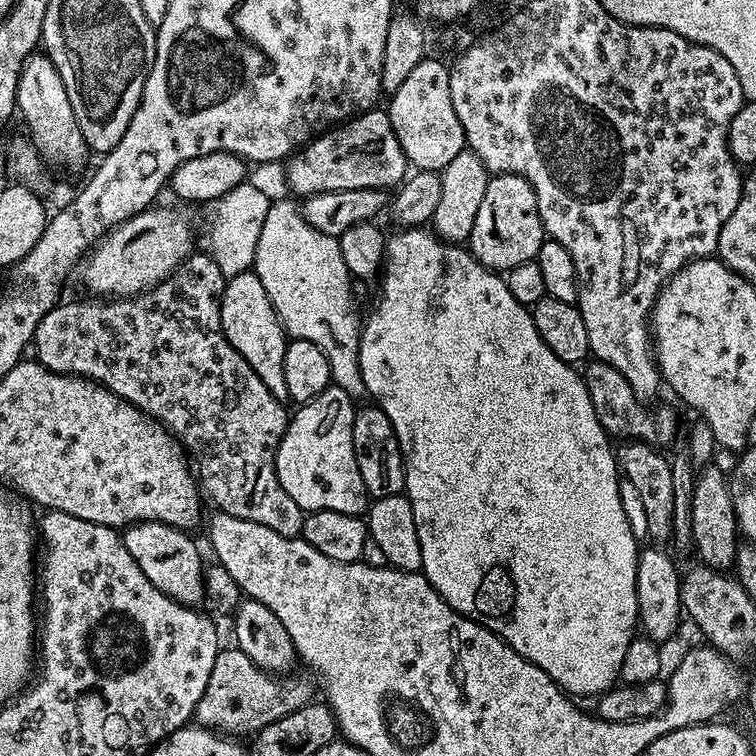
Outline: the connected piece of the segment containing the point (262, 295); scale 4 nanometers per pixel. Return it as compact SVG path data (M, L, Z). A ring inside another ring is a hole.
M255 271L243 272L225 283L220 299L220 317L224 336L230 342L230 346L234 346L234 350L238 350L238 354L242 354L246 362L250 362L250 370L254 370L254 374L262 378L266 390L270 390L274 398L282 402L287 401L286 374L282 374L282 362L286 358L289 337L280 325L280 319L270 298L266 298L266 290L262 290L262 282Z

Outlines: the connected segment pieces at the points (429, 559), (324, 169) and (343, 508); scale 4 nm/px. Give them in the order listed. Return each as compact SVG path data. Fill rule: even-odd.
M427 227L404 228L403 230L396 231L400 232L394 233L393 236L389 235L386 240L386 263L382 269L382 279L379 281L379 284L381 283L380 301L373 306L372 313L366 316L366 319L363 321L360 330L358 362L360 363L364 391L369 397L372 395L376 399L373 400L375 407L381 408L386 414L386 418L390 418L390 422L394 426L394 434L400 443L400 452L404 456L404 492L408 497L410 506L414 510L414 526L418 526L418 542L422 546L422 571L424 577L432 583L434 590L438 590L438 594L453 610L467 616L475 624L481 624L483 628L489 628L493 634L499 636L501 640L505 640L514 651L522 654L522 658L534 662L534 666L541 668L553 682L564 689L565 693L571 694L573 697L589 696L589 698L595 698L601 692L608 691L609 688L613 687L620 680L622 658L626 658L626 650L637 635L640 618L638 614L638 598L636 597L638 543L636 544L636 536L632 533L632 524L628 521L628 512L624 509L624 500L620 497L622 476L618 471L616 454L613 445L610 443L610 437L598 422L598 414L594 414L594 402L590 398L588 387L584 385L583 375L573 365L562 362L562 358L558 358L558 354L554 354L554 350L550 350L550 346L546 346L546 342L542 342L542 338L532 321L531 311L525 305L520 304L518 298L514 298L514 294L510 294L510 290L506 286L504 276L501 273L479 264L467 247L450 244L447 240L441 240L435 232Z
M384 110L364 112L361 116L336 125L335 128L329 128L327 132L323 132L314 140L309 140L303 148L287 157L287 164L288 184L297 192L295 195L300 198L307 198L323 192L337 192L338 190L362 190L363 188L392 190L403 184L410 172L406 154L402 150L402 146L398 146L394 126L390 122L387 111Z
M329 386L318 394L318 398L299 405L296 412L291 413L288 429L278 446L276 473L278 482L282 482L282 490L286 490L305 513L334 510L338 514L363 517L368 511L370 497L366 482L362 482L362 470L358 470L358 458L354 458L354 418L358 408L352 404L355 404L354 397L346 394L346 390Z

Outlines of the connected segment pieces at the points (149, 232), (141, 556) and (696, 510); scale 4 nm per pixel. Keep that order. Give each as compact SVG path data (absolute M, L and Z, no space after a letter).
M153 206L112 229L88 253L82 264L84 284L92 291L89 293L96 298L127 298L129 296L137 296L139 292L148 292L154 286L162 283L183 260L193 255L193 252L192 224L188 221L187 214L179 212L176 208L159 208L159 206Z
M134 524L122 532L126 550L130 550L130 558L138 562L138 570L150 578L153 586L158 586L162 594L174 598L179 604L200 606L205 603L204 570L205 561L200 561L200 552L191 540L189 533L182 528L169 524Z
M709 466L698 472L690 489L690 522L692 546L699 563L715 572L727 573L735 565L736 551L742 543L740 524L734 514L734 502L728 489L729 477L717 466Z

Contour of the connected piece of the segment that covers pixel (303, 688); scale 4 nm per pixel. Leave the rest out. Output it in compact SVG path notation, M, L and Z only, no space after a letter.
M221 647L214 670L210 670L210 682L206 682L206 694L196 707L195 723L219 734L255 734L270 722L278 722L278 718L313 703L310 681L288 679L292 678L281 679L284 681L279 684L273 673L264 672L239 648Z

